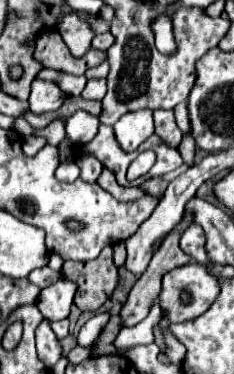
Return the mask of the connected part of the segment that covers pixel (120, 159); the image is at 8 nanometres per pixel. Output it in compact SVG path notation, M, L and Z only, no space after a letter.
M100 123L96 137L90 143L84 145L76 145L74 147L76 155L92 155L96 157L106 169L110 169L116 175L116 181L120 185L130 185L130 181L126 179L126 169L132 163L132 159L136 159L138 151L134 153L124 153L114 137L112 127Z

